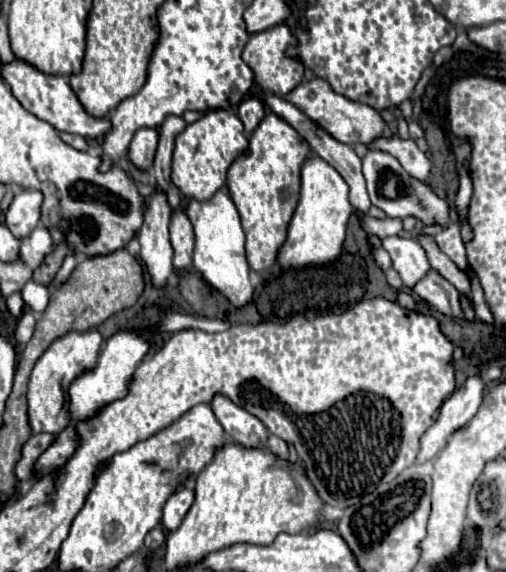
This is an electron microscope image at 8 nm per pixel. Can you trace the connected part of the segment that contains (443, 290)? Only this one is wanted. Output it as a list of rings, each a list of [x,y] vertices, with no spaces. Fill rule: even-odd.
[[[431,271],[425,279],[421,279],[413,291],[443,315],[463,317],[459,291],[449,281],[445,281],[437,271]]]

